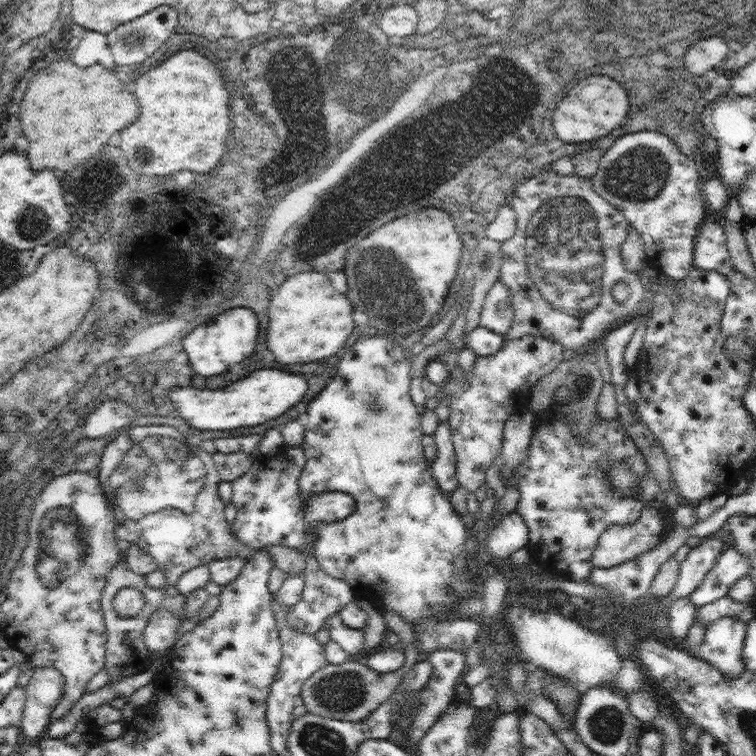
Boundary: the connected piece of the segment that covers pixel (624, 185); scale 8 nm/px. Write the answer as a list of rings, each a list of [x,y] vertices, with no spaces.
[[[640,132],[620,136],[609,149],[605,150],[598,170],[591,178],[592,188],[620,210],[631,226],[642,235],[649,264],[676,281],[684,278],[694,268],[695,238],[697,230],[704,224],[707,205],[703,191],[698,188],[700,180],[698,168],[696,160],[683,153],[671,138],[660,140],[658,132]]]

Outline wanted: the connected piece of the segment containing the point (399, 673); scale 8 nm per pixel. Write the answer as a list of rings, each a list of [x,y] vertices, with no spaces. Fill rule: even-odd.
[[[405,656],[406,664],[404,663],[398,670],[381,673],[373,668],[366,666],[363,661],[347,660],[344,664],[327,663],[322,668],[319,668],[306,682],[302,685],[301,696],[299,702],[305,704],[307,712],[317,714],[318,716],[330,717],[336,720],[348,720],[358,723],[361,720],[367,719],[372,715],[388,698],[392,698],[400,689],[398,685],[403,676],[414,666],[414,662],[418,662],[419,656]]]

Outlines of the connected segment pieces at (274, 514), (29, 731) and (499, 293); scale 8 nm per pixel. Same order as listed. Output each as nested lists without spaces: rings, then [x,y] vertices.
[[[283,446],[276,457],[258,455],[258,460],[248,472],[236,478],[231,484],[233,487],[232,503],[236,507],[236,519],[231,524],[234,536],[248,548],[265,550],[268,546],[280,544],[305,552],[308,546],[305,514],[302,512],[301,488],[298,479],[304,471],[306,458],[302,446]]]
[[[54,667],[34,669],[25,686],[25,705],[21,716],[22,742],[20,751],[37,743],[46,734],[52,714],[63,697],[65,678]]]
[[[496,281],[485,296],[480,326],[505,336],[513,319],[512,295],[504,281]]]

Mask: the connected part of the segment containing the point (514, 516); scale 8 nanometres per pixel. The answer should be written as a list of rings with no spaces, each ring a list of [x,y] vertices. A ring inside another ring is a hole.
[[[512,511],[501,516],[495,527],[488,533],[487,540],[487,549],[492,558],[506,560],[512,553],[527,546],[529,528],[518,511]]]

